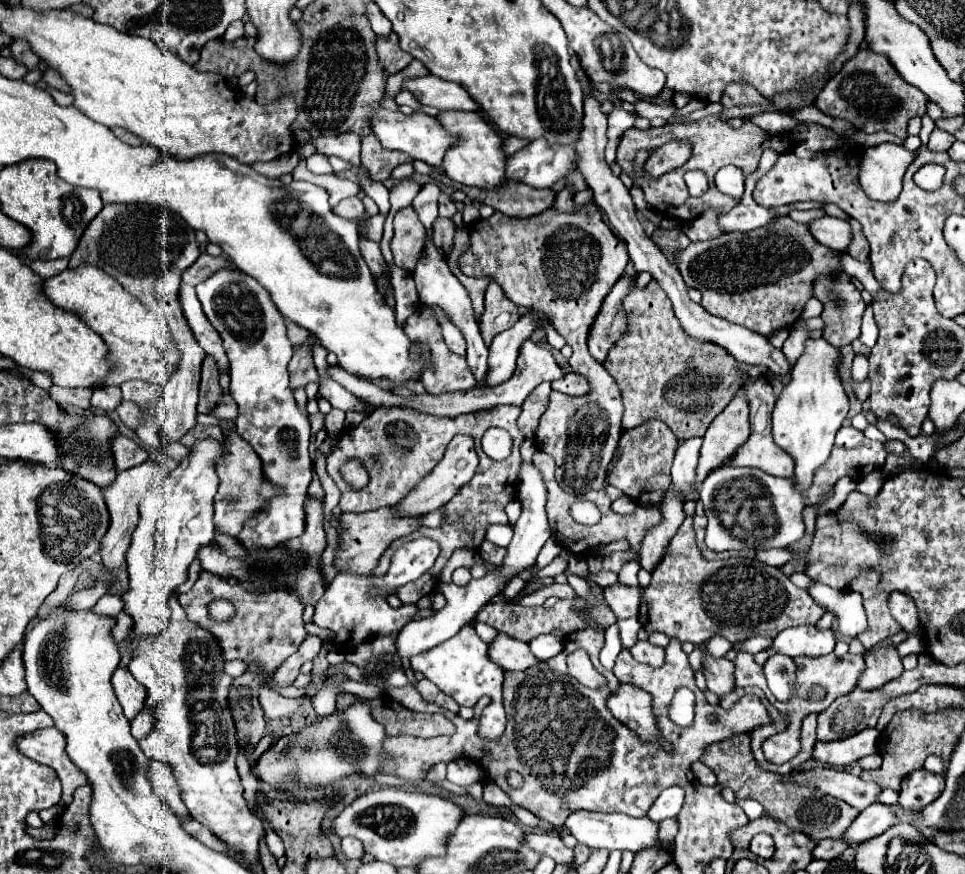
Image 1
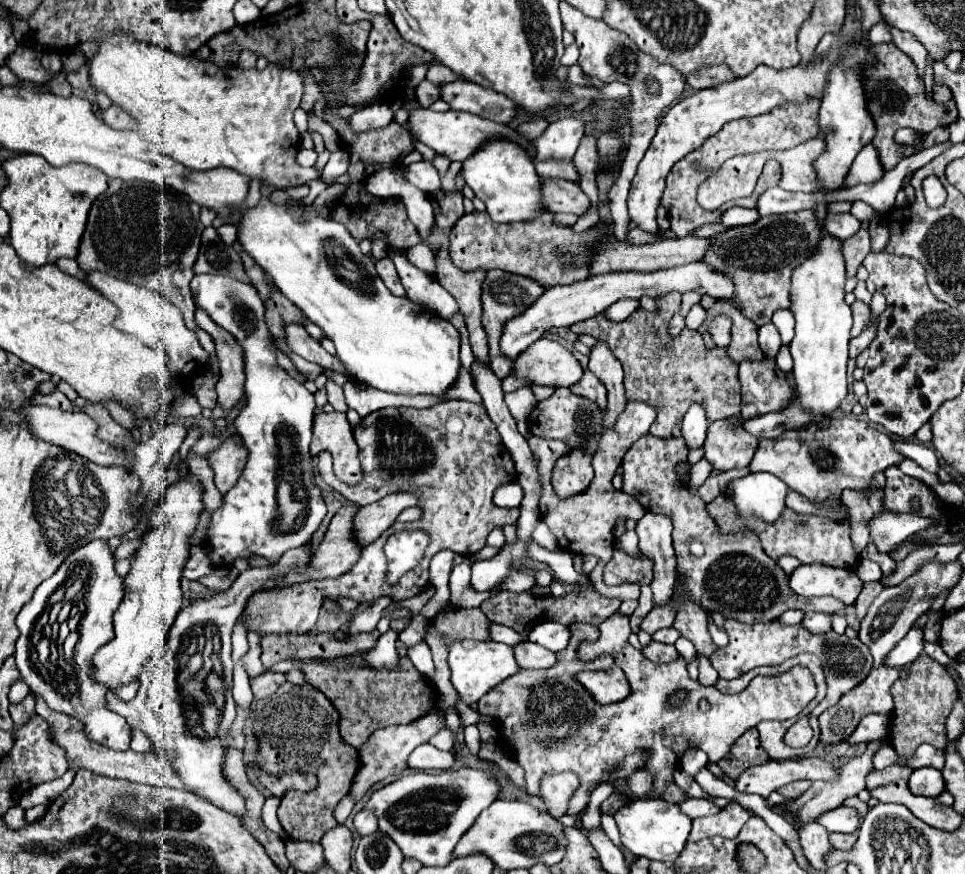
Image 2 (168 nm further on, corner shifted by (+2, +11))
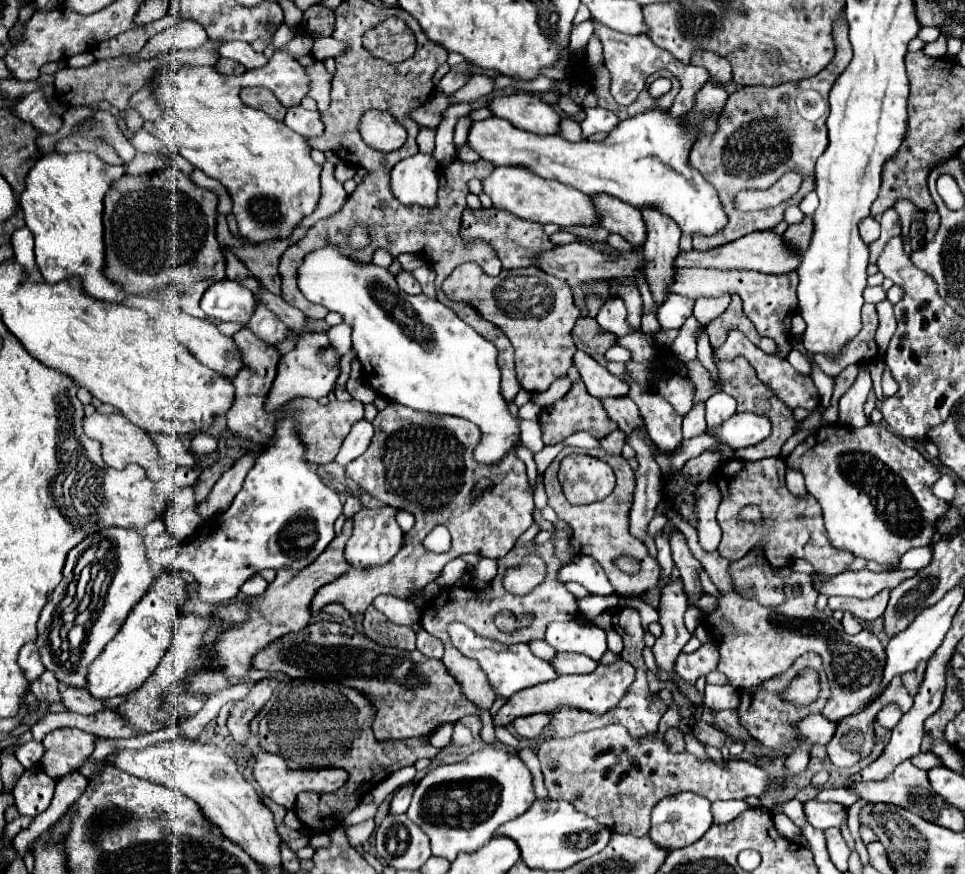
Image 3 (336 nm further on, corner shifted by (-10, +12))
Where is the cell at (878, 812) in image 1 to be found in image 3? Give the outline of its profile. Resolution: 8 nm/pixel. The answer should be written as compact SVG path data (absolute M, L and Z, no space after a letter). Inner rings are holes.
M811 799L803 803L805 819L815 829L829 829L841 827L847 821L847 811L839 803L825 803L819 799Z

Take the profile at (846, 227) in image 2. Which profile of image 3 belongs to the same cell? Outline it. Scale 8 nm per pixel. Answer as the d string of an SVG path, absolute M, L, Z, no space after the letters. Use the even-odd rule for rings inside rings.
M867 217L867 219L863 219L861 223L859 223L859 233L861 233L861 239L869 245L869 243L873 243L877 237L879 237L879 223L873 219L873 217Z

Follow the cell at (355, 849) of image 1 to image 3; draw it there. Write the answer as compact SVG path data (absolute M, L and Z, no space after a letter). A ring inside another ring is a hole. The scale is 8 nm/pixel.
M417 781L403 785L403 787L393 795L393 799L391 799L391 813L405 813L405 811L407 811L407 807L409 807L409 803L411 803L411 791L415 791L415 783L417 783Z

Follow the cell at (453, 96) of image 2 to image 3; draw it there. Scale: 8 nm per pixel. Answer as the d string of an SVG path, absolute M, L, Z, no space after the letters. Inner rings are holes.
M513 93L509 97L493 99L489 109L511 121L515 127L537 133L537 135L555 135L559 133L561 115L547 103L541 101L535 93Z

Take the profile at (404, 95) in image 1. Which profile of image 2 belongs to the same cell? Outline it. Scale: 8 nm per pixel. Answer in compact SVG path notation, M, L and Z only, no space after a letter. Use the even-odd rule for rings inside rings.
M421 80L419 86L415 88L415 98L423 108L429 108L439 98L439 90L429 80Z

